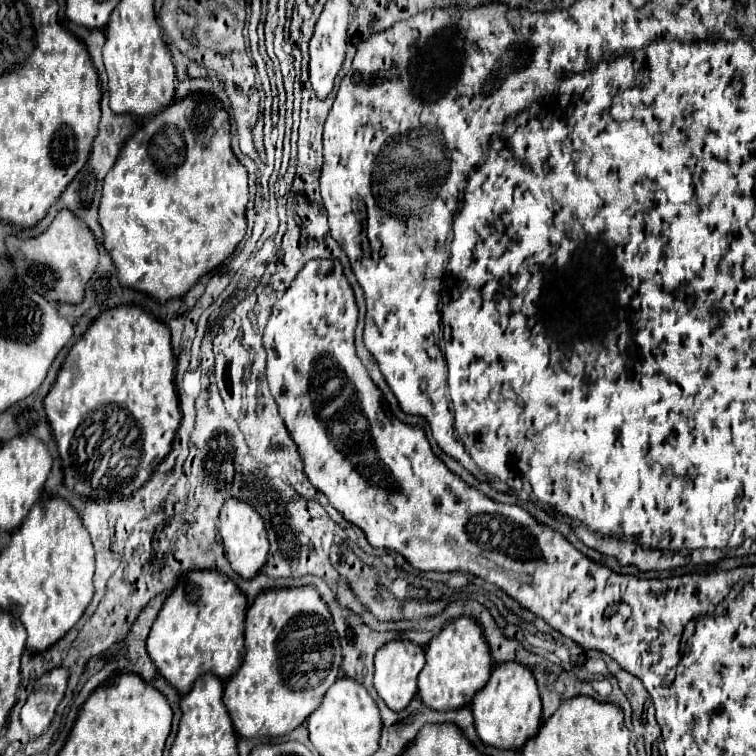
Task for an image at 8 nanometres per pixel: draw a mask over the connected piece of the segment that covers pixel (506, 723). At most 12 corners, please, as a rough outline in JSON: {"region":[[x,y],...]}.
{"region":[[496,664],[472,700],[480,740],[524,748],[542,724],[530,670]]}

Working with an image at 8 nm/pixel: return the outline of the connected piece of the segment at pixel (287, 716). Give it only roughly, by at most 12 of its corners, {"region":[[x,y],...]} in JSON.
{"region":[[312,586],[266,590],[224,704],[242,738],[284,736],[340,674]]}

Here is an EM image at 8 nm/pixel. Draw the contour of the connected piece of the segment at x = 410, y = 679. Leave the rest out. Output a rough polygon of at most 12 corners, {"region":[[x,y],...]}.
{"region":[[388,642],[374,658],[374,688],[400,712],[418,692],[424,648]]}

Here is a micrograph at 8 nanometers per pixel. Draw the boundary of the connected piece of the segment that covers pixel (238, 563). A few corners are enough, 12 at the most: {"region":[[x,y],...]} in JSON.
{"region":[[226,500],[220,536],[238,576],[268,558],[264,520],[250,504]]}

